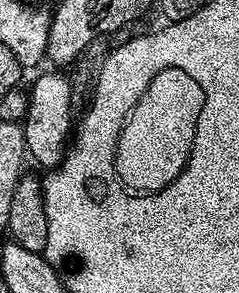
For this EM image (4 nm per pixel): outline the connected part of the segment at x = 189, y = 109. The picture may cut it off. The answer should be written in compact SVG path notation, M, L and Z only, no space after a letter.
M181 68L162 70L150 82L150 86L146 86L146 90L139 93L131 114L124 120L120 137L116 143L116 174L125 189L136 194L151 194L160 192L166 186L170 186L170 182L179 178L180 172L188 164L188 155L192 153L192 143L196 137L196 127L203 105L202 86Z

